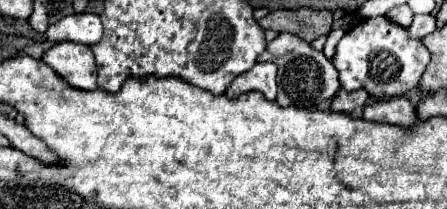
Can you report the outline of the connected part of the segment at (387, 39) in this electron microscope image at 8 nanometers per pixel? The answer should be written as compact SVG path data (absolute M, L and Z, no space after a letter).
M386 16L368 18L354 24L354 28L346 32L344 38L338 42L336 54L332 58L332 64L340 74L340 84L344 90L354 92L364 88L376 100L396 98L416 88L428 62L428 48L420 40L410 38L404 26L394 24Z

